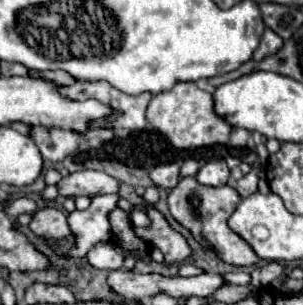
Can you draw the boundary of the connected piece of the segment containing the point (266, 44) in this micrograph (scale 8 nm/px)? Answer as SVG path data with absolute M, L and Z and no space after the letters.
M267 27L263 39L261 39L261 43L259 43L259 47L257 47L255 55L253 55L253 59L261 61L261 59L265 59L265 55L277 53L281 49L281 43L283 43L283 39L275 31L269 31L269 27Z

